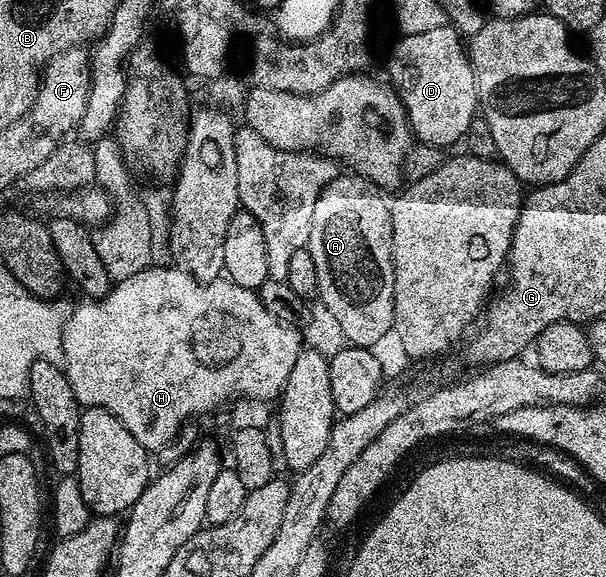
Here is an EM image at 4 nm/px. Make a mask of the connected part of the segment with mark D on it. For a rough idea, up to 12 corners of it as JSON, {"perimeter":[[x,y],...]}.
{"perimeter":[[448,24],[398,40],[387,70],[418,141],[448,148],[479,105]]}

